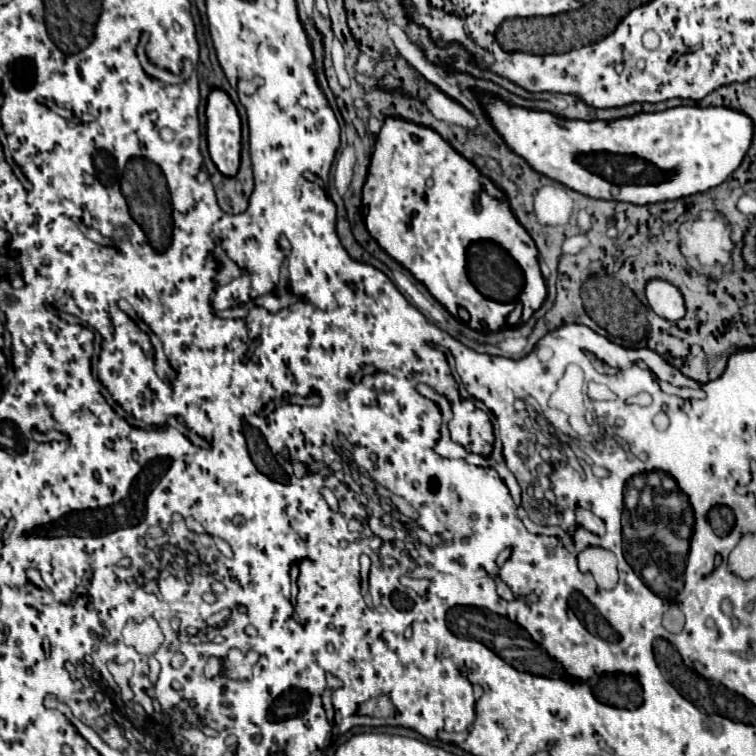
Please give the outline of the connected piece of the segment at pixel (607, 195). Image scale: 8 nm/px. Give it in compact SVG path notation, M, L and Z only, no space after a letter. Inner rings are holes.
M481 96L495 130L533 170L591 198L655 204L711 190L725 182L745 158L755 124L733 108L679 106L603 124L599 120L563 120L549 112L511 108Z

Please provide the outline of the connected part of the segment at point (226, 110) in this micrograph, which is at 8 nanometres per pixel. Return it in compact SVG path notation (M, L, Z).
M213 90L207 100L209 154L223 176L235 176L241 162L241 122L235 104L223 90Z

